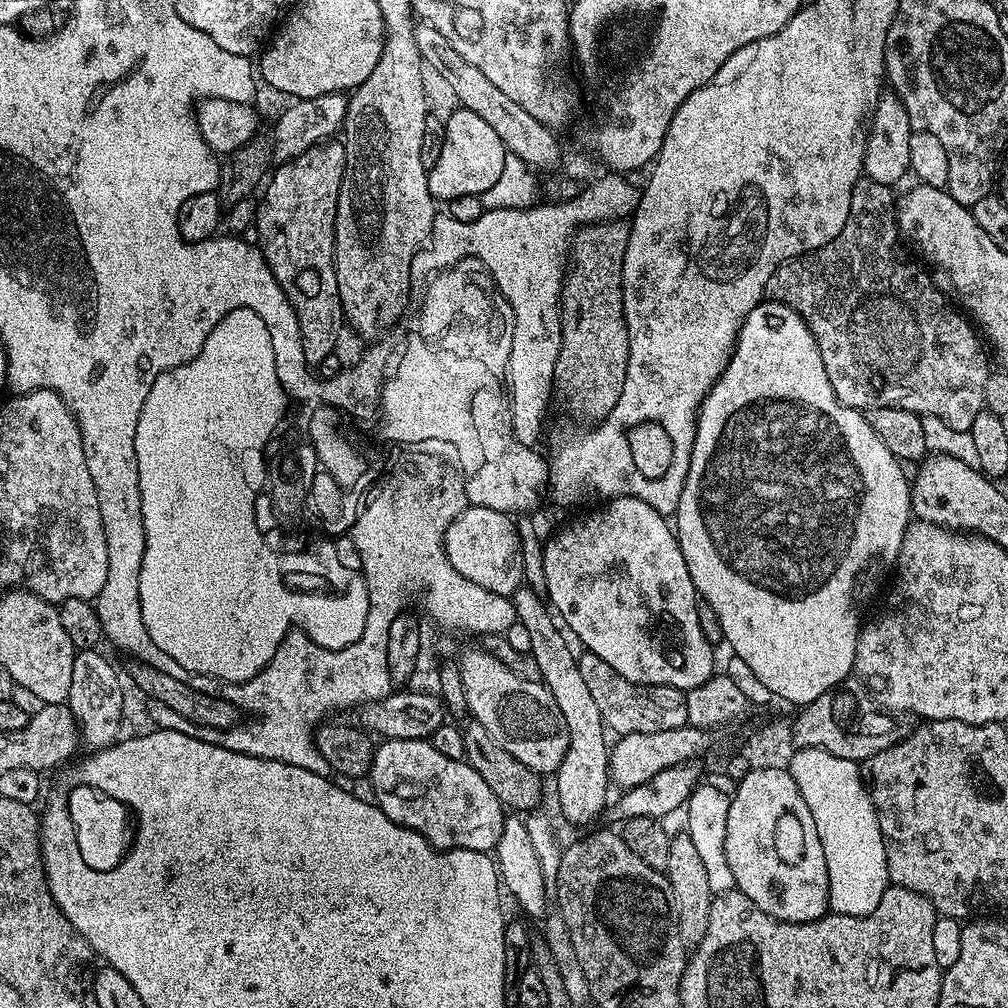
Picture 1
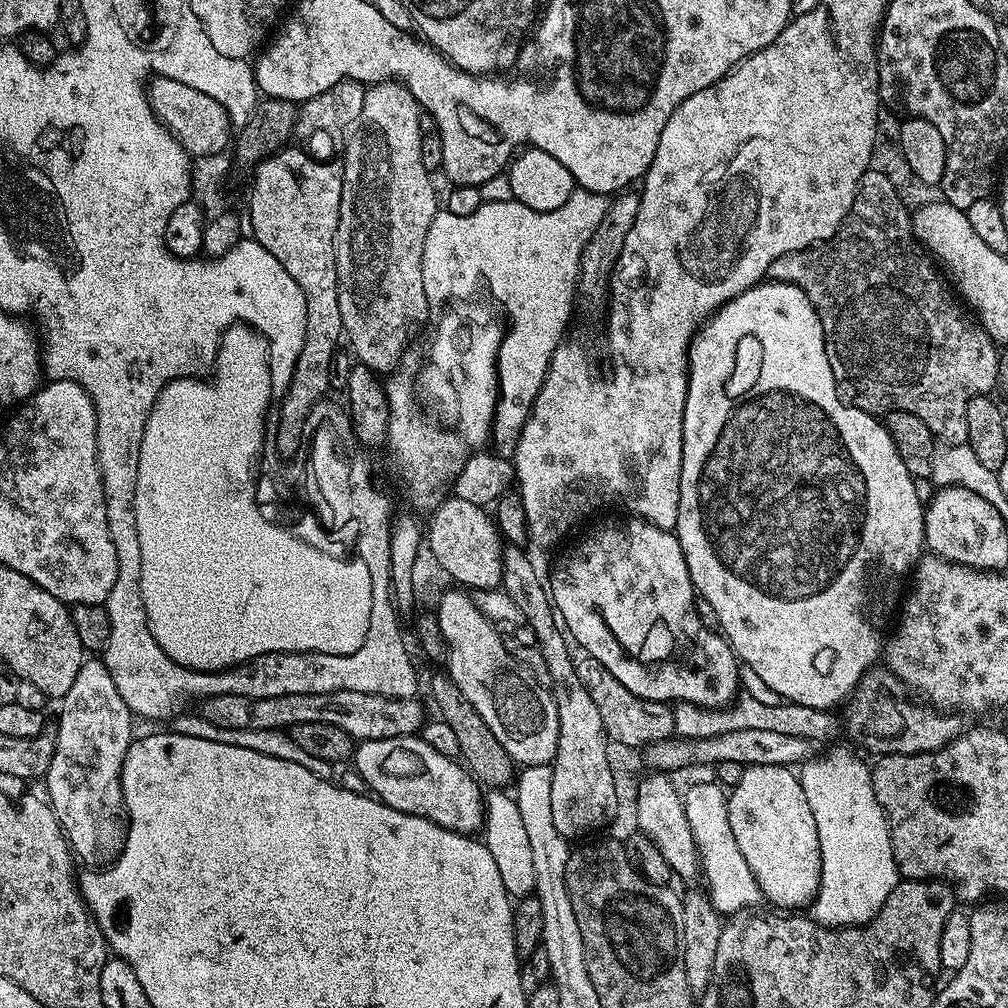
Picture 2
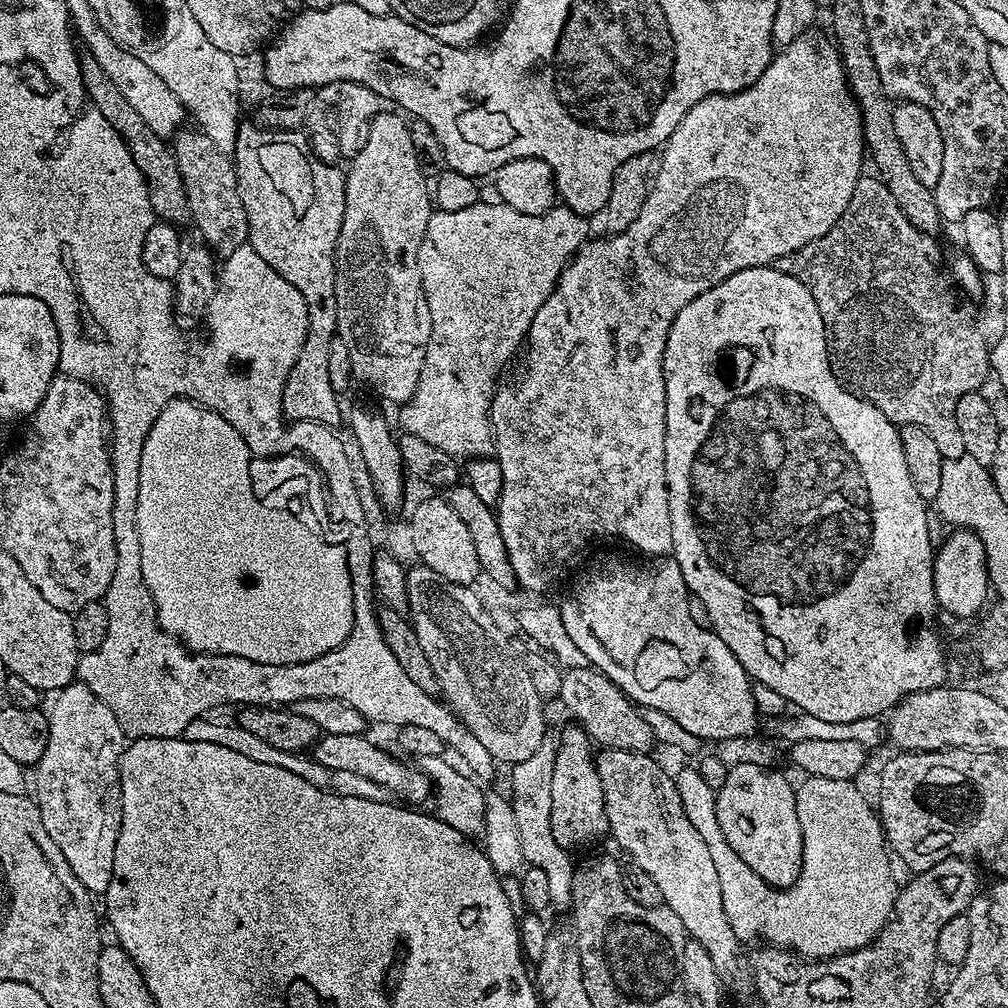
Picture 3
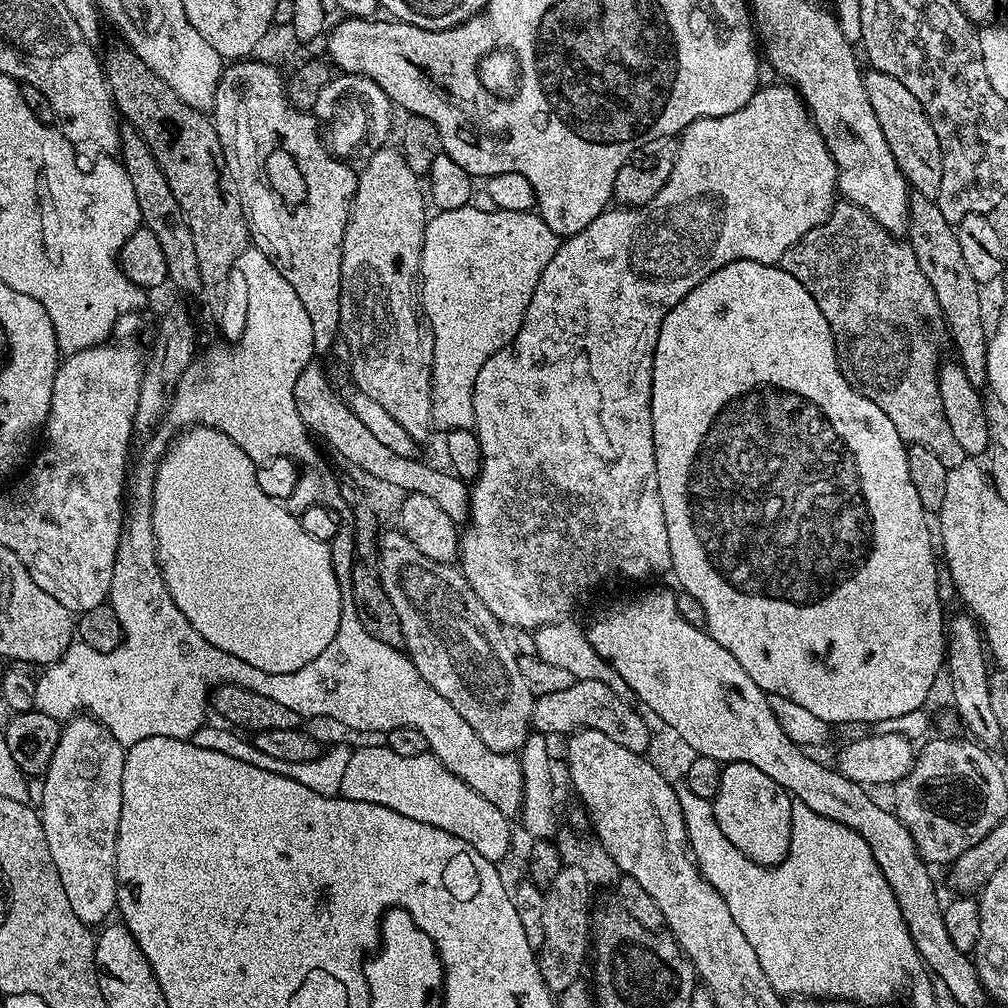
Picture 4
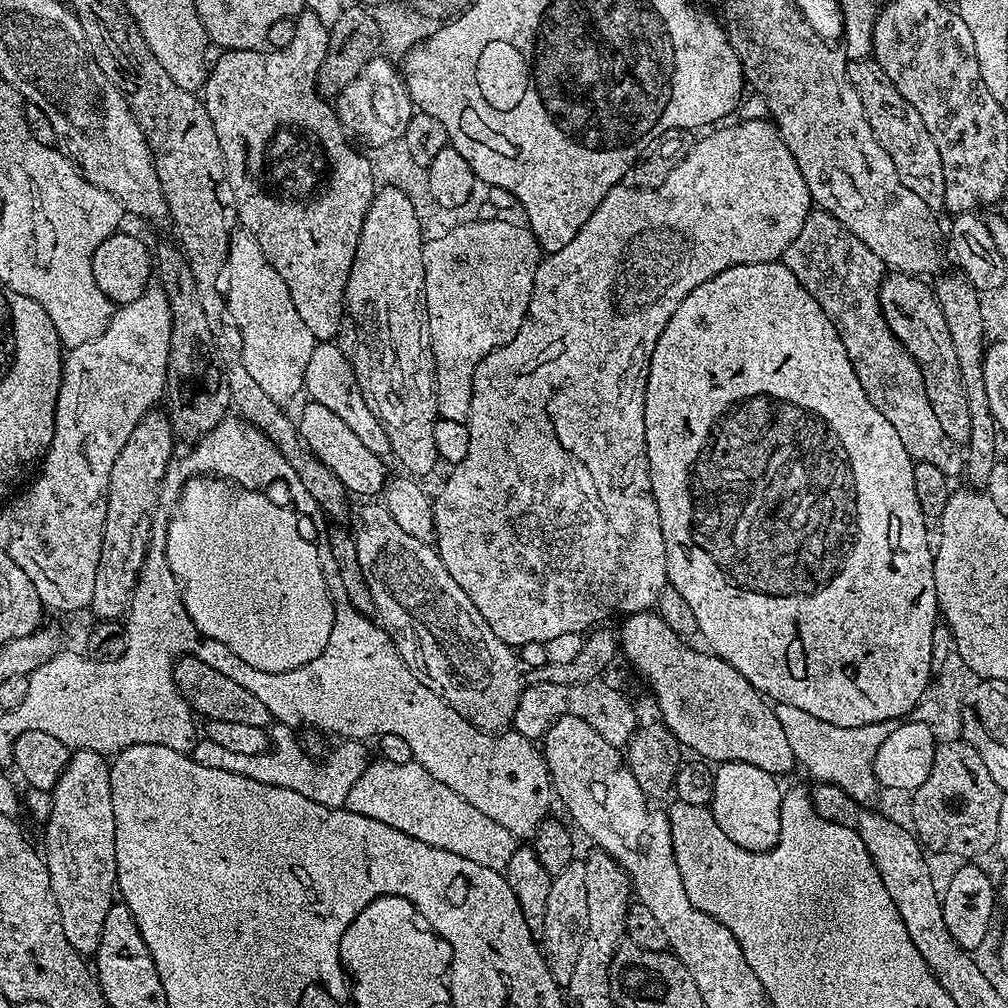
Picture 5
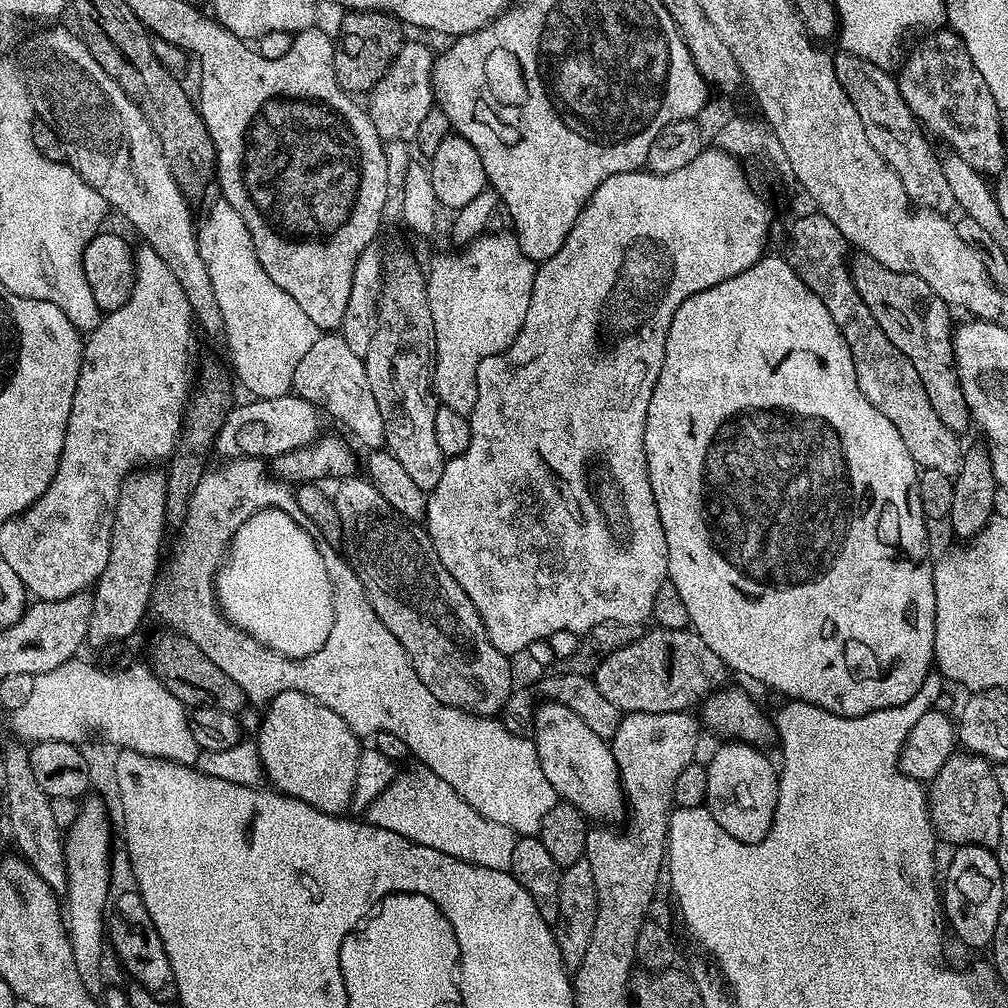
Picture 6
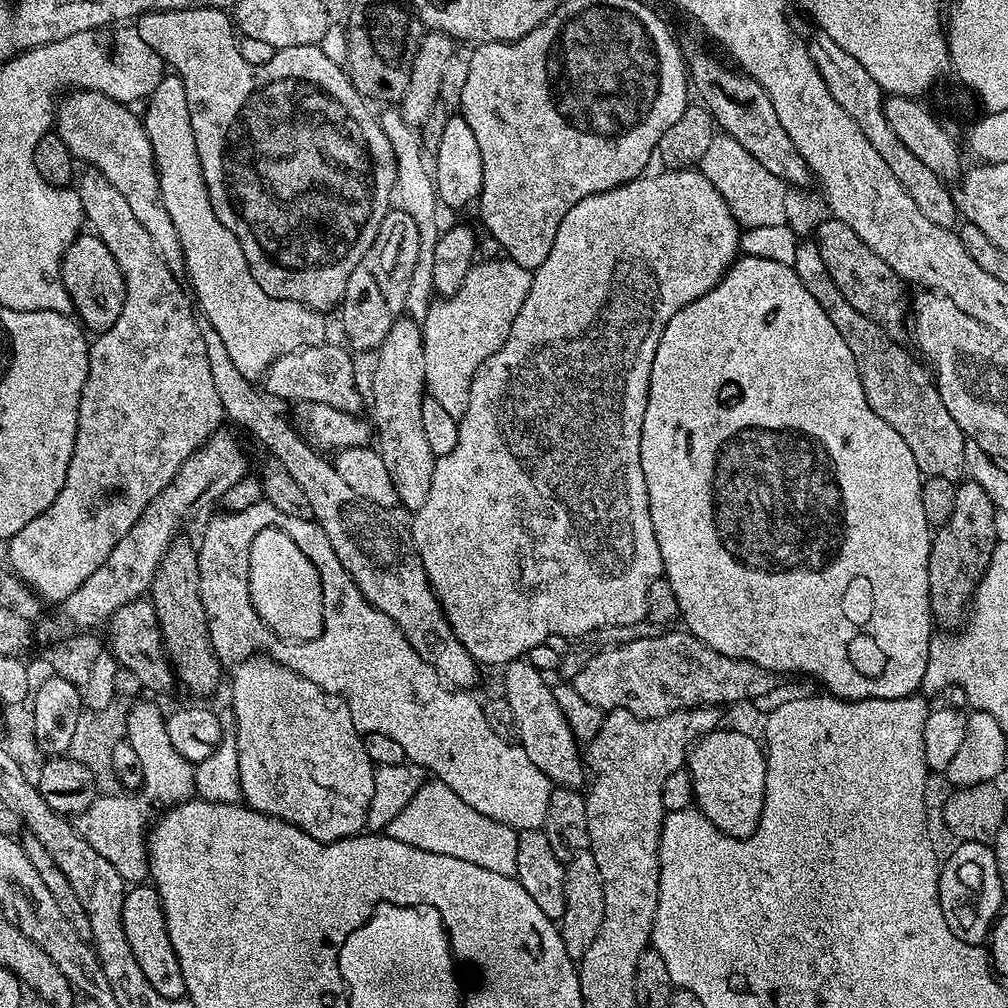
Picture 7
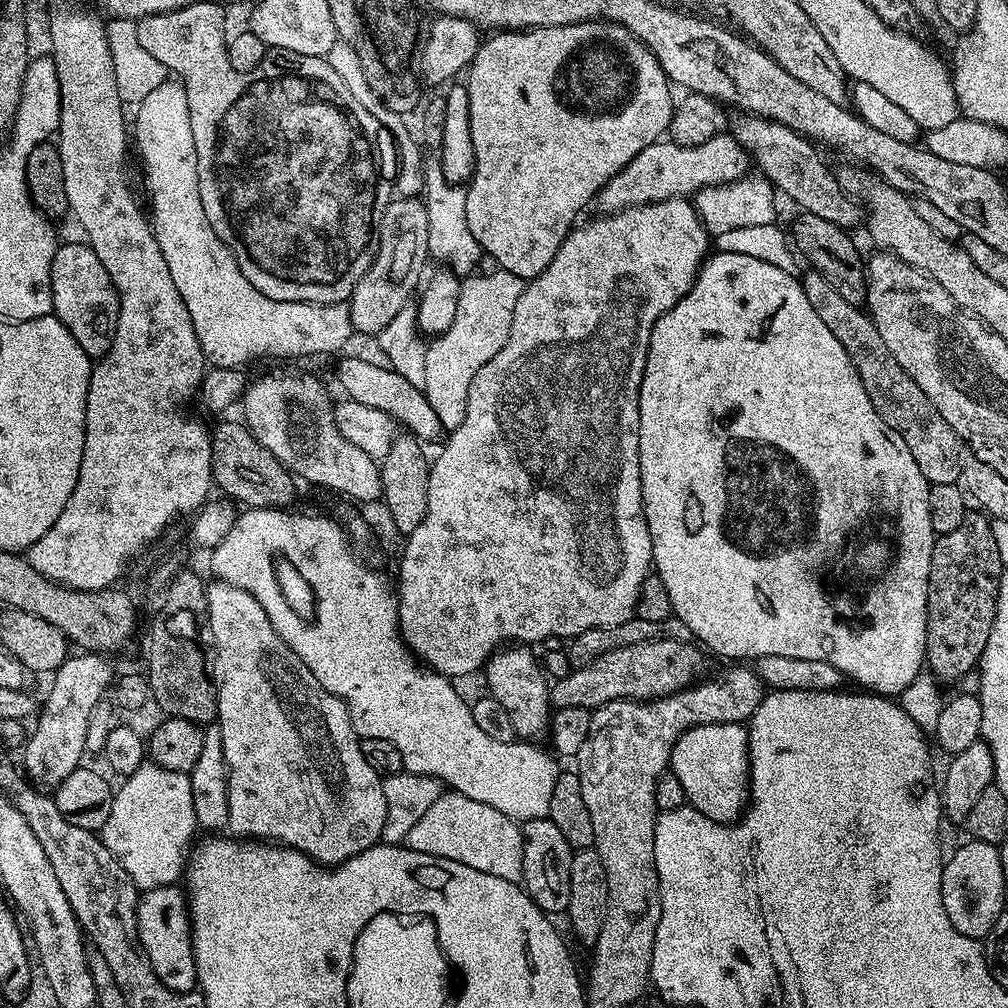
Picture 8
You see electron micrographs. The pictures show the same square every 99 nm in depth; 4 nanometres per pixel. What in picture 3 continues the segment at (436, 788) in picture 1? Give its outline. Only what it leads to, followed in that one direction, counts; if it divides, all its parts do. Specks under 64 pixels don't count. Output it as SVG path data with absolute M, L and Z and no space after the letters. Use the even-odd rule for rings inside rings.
M330 734L321 735L311 749L311 759L316 760L322 766L326 766L332 772L338 770L350 770L354 774L362 774L362 778L370 778L382 785L393 797L401 796L401 801L416 806L419 800L429 799L433 791L431 780L420 771L419 767L403 764L396 756L391 756L384 748L371 744L367 735L361 734Z

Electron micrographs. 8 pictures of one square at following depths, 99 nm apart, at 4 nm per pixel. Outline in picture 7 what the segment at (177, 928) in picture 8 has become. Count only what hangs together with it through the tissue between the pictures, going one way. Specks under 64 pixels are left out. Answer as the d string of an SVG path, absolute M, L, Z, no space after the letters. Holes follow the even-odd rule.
M132 886L124 893L122 904L122 926L126 930L126 940L130 942L130 950L134 950L134 958L138 966L142 966L142 972L146 974L146 980L162 998L181 999L186 993L186 978L182 976L182 966L178 964L178 958L171 945L170 934L166 928L166 918L160 905L160 895L152 886Z

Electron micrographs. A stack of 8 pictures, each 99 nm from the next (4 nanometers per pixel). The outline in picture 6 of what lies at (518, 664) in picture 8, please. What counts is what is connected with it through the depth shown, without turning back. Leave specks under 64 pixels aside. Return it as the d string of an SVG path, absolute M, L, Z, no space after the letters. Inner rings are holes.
M553 700L541 705L530 716L530 739L536 746L546 782L554 786L563 803L573 804L589 821L616 822L612 820L619 816L621 819L626 812L626 801L611 743L594 734L594 730L590 730L574 710L566 710L566 706Z

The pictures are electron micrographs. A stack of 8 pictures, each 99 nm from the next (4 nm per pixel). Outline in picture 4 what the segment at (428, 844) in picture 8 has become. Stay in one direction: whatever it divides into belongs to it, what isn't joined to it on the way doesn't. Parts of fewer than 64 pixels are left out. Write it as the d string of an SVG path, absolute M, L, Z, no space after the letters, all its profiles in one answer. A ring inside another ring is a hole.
M383 743L372 744L369 748L355 749L351 753L346 770L342 773L339 795L347 800L357 800L358 802L374 802L378 806L386 806L390 810L398 810L398 814L406 814L406 818L414 818L414 822L426 822L426 826L438 826L438 830L446 830L446 834L454 834L454 838L462 838L482 858L493 862L500 862L500 859L508 852L508 847L512 844L512 828L509 817L494 806L494 802L486 802L478 790L466 786L462 778L458 778L437 756L426 751L416 757L402 757L394 750L388 748Z

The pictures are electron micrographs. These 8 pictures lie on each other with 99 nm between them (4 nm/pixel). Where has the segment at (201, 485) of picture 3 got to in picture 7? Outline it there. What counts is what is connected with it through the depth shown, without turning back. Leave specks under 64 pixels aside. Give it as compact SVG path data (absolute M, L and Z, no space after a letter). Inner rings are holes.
M268 532L268 552L260 552L260 556L250 556L248 563L248 594L252 606L267 627L275 632L288 632L288 636L316 636L316 628L320 628L320 588L316 588L318 572L308 568L308 560L280 536L280 532Z

